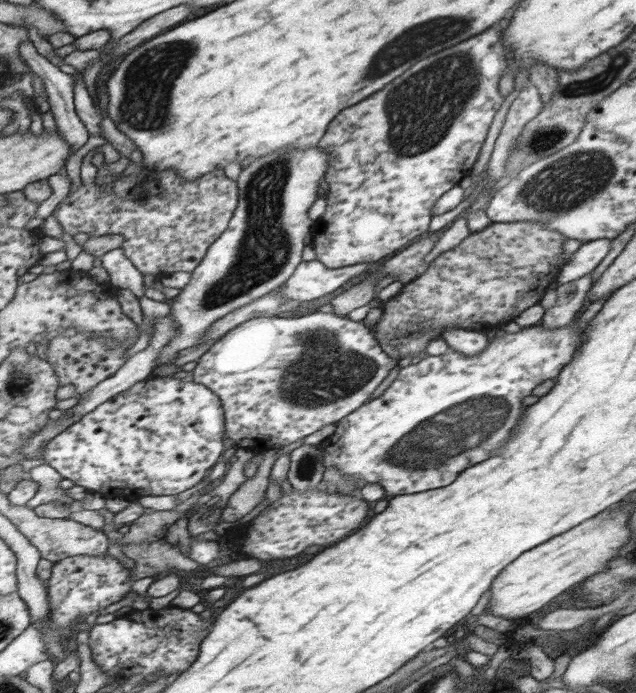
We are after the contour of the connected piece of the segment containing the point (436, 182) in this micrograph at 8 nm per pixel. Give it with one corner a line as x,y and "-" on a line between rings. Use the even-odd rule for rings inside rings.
497,25
470,38
468,44
464,40
428,56
380,92
346,108
332,119
324,140
318,144
322,149
328,148
328,170
324,180
330,184
330,195
325,213
311,228
315,260
323,262
326,268
374,263
429,230
432,207
440,196
459,186
459,181
469,174
496,111
506,99
498,90
509,64
501,39
502,30

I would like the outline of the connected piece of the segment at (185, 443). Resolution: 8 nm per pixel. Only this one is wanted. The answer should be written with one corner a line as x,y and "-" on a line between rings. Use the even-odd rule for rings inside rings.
170,375
165,377
153,376
132,385
127,391
120,392
114,399
108,400
107,403
100,404
100,407
85,415
79,422
71,425
67,430
62,431
59,436
56,436
55,439
47,444
43,452
43,459
62,478
72,480
76,486
84,486
88,491
102,490
106,486
112,486
112,488
140,490
142,496
179,495
187,491
188,488
196,486
206,476
206,472
220,461
220,456
223,455
226,449
224,446
224,437
226,435
226,421
224,416
221,401
218,399
216,393
210,390
210,388
207,388
207,385
200,384
194,380
188,381
174,378

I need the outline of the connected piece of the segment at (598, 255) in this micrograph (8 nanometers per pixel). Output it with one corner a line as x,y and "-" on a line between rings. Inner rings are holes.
608,238
582,243
580,248
573,252
572,259
566,265
562,265
557,276
558,284
566,284
582,278
586,274
591,274
600,261
606,257
611,246
612,240
608,240

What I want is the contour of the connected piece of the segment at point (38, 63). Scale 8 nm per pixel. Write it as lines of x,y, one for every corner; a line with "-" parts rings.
32,42
25,43
22,46
21,58
28,63
31,72
43,80
58,132
71,144
72,152
75,152
85,144
90,134
75,111
73,77
64,73
36,50

